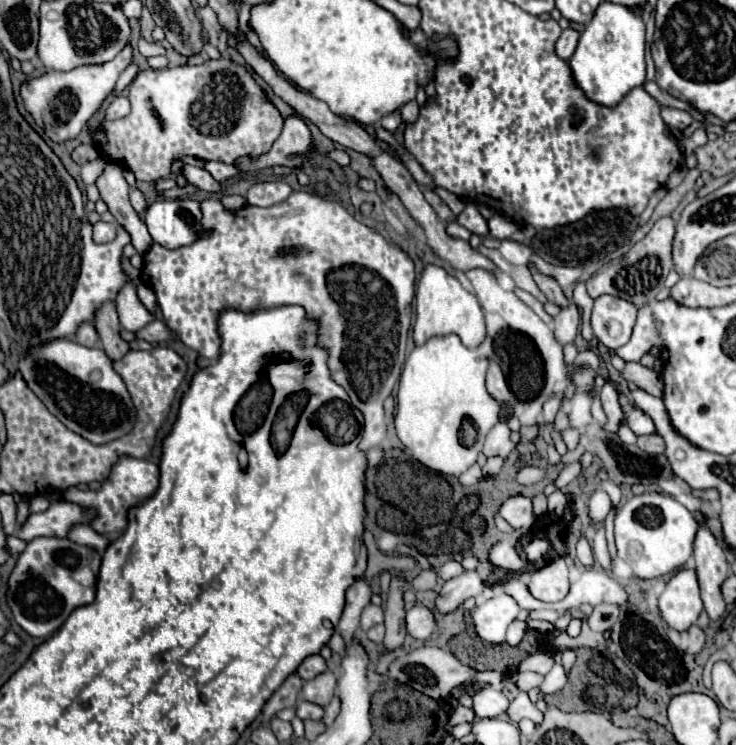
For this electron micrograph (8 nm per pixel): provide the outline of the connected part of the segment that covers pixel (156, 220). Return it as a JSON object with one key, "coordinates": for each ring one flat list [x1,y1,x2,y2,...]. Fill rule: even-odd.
{"coordinates":[[159,200,149,204,143,220,151,238,171,250,195,242,201,230,199,208,179,206,179,200]]}

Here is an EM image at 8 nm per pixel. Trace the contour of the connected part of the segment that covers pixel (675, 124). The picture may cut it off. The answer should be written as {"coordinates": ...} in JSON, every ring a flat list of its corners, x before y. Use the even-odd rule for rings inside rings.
{"coordinates":[[661,106,661,118,671,128,677,128,677,130,683,130,683,128,687,128,693,122,693,118,687,112,677,110,677,108,669,108,669,106]]}

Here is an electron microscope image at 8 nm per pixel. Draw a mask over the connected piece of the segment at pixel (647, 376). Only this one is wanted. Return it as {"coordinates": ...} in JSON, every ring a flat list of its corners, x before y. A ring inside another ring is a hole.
{"coordinates":[[627,362,625,370,623,370,623,378,627,382,637,384,641,390,645,390,645,392,651,394,651,370,645,368,645,366,641,366,639,362]]}

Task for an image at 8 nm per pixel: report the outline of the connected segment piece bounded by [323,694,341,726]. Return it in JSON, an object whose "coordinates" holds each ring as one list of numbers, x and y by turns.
{"coordinates":[[335,694,333,700,331,700,331,704,325,708,325,714,323,714,323,722,325,722,327,726,333,724,333,720,335,720,337,714,339,714,339,708,341,708,341,704,339,704,339,696]]}

